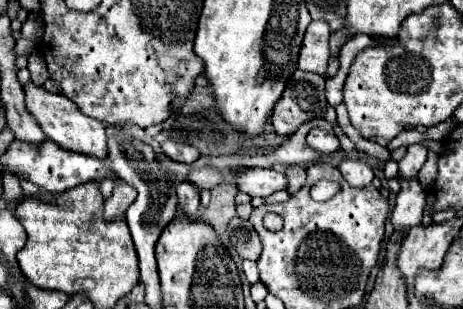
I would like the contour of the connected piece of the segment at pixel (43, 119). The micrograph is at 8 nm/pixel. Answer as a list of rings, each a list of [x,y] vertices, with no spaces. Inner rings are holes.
[[[32,82],[26,84],[24,88],[26,92],[26,108],[28,112],[36,118],[38,126],[44,130],[44,134],[56,142],[60,148],[64,150],[72,150],[72,152],[80,152],[80,154],[88,154],[88,156],[96,156],[100,160],[104,160],[108,156],[108,144],[106,144],[106,126],[100,120],[94,120],[90,116],[84,116],[76,104],[72,100],[68,100],[62,94],[52,94],[46,92],[40,86],[34,86]]]

